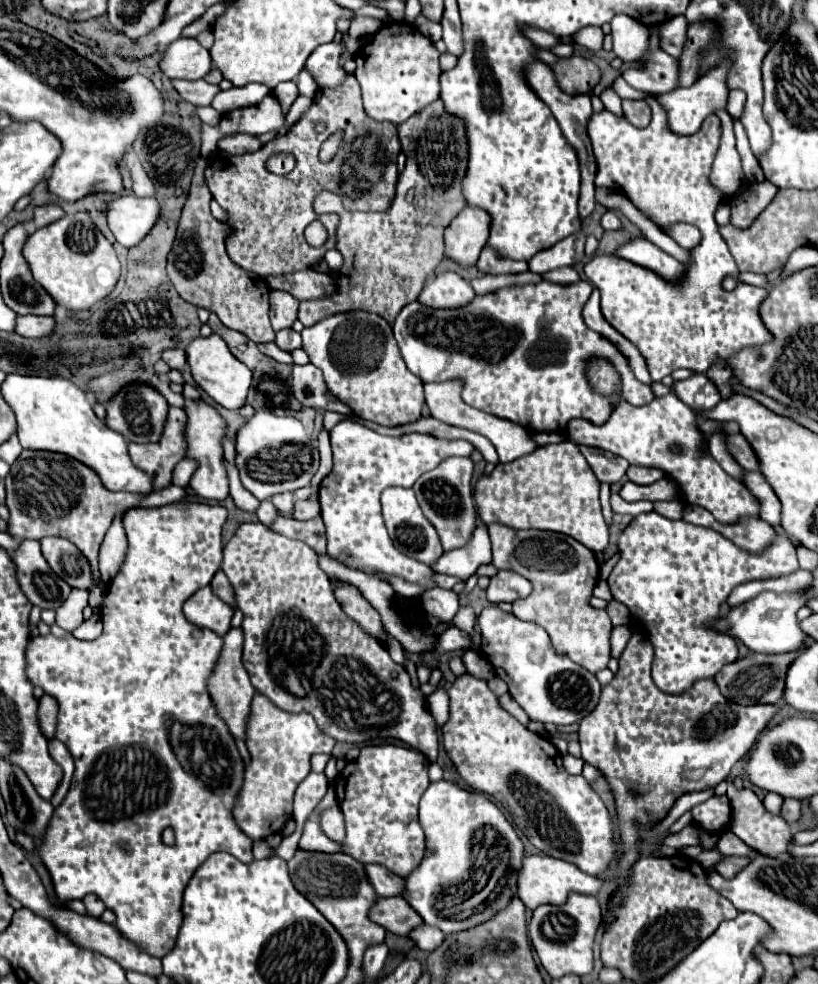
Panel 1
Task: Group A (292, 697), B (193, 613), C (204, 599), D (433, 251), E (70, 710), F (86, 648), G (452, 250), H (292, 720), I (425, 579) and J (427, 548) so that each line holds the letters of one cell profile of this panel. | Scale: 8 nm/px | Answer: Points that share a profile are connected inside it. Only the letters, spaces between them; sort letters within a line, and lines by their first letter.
A
B C
D
E F
G
H
I
J

